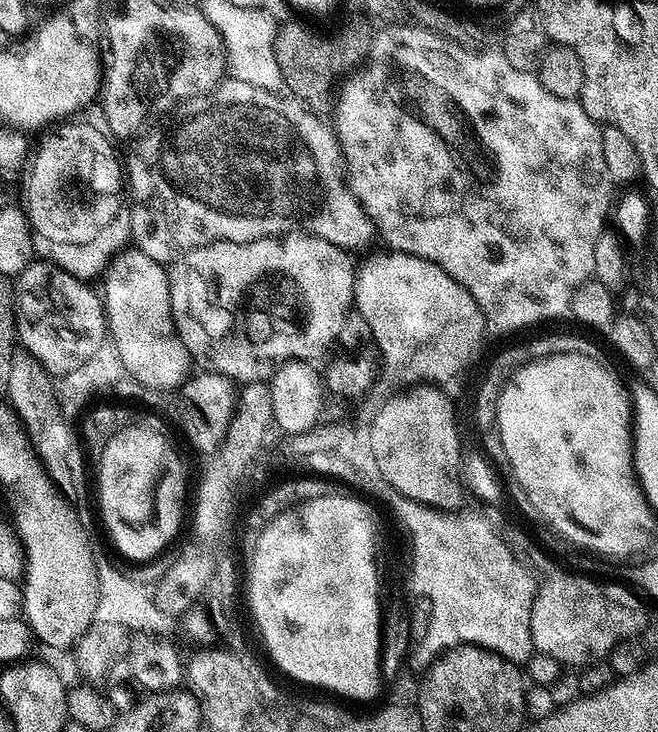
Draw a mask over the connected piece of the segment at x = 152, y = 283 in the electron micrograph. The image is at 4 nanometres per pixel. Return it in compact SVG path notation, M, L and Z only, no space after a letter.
M135 246L112 257L103 273L104 316L108 320L110 344L121 356L122 365L147 390L179 389L190 375L190 357L172 317L169 269L142 254Z

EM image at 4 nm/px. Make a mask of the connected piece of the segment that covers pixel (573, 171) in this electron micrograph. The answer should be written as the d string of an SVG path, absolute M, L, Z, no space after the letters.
M412 22L388 26L383 30L385 32L375 33L374 59L364 66L369 68L361 67L343 81L334 108L334 131L344 154L352 192L359 198L364 213L371 218L379 239L381 236L391 251L416 255L440 266L450 278L456 279L470 292L492 328L501 328L504 332L516 332L519 328L528 330L532 328L529 320L537 320L539 325L543 325L555 316L567 313L578 289L596 275L594 248L598 246L598 238L606 230L607 224L604 223L607 220L609 223L614 208L614 182L610 178L610 170L606 170L602 154L601 125L586 114L579 100L554 98L554 94L542 86L535 71L517 70L510 66L503 51L469 50Z

